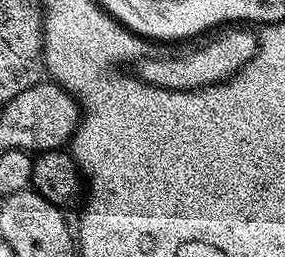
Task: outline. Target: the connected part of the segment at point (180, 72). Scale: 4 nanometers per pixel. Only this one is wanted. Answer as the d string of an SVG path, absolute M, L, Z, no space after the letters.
M249 29L237 30L241 31L222 30L217 33L222 33L222 35L215 36L210 43L205 43L202 47L197 47L194 51L187 52L186 55L169 55L166 59L146 58L140 64L140 67L142 67L141 71L139 70L139 77L144 83L149 83L153 87L166 87L169 91L196 91L199 87L210 87L212 83L223 83L226 79L232 77L243 64L251 61L251 57L257 52L257 35L254 32L249 32L252 31Z

